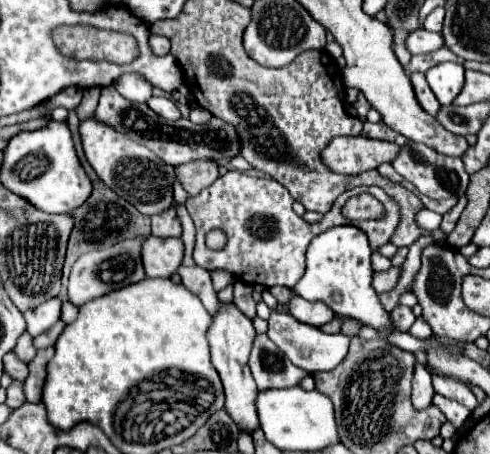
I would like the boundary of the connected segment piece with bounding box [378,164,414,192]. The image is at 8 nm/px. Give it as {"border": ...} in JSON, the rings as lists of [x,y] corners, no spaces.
{"border":[[[382,164],[380,168],[378,168],[378,172],[384,176],[384,178],[388,178],[388,180],[392,180],[392,182],[396,182],[396,184],[402,184],[404,188],[408,188],[410,192],[414,192],[414,188],[412,188],[412,184],[406,180],[406,178],[402,178],[402,176],[398,176],[398,172],[394,172],[394,168],[392,168],[392,164]]]}

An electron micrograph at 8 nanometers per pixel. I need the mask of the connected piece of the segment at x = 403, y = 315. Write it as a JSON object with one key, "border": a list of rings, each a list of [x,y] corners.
{"border":[[[398,306],[398,322],[394,322],[394,324],[398,324],[398,330],[408,330],[412,320],[416,320],[412,310],[408,306]]]}

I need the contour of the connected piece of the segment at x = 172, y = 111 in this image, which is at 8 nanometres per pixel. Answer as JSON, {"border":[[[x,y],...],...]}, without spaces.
{"border":[[[152,96],[148,98],[148,108],[152,108],[158,116],[166,118],[166,120],[178,120],[180,118],[180,110],[176,108],[176,104],[168,98],[168,96]]]}

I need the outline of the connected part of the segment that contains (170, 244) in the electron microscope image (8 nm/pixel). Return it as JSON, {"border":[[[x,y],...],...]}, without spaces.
{"border":[[[150,236],[142,246],[142,266],[148,278],[170,278],[178,270],[182,256],[182,240],[158,240]]]}

